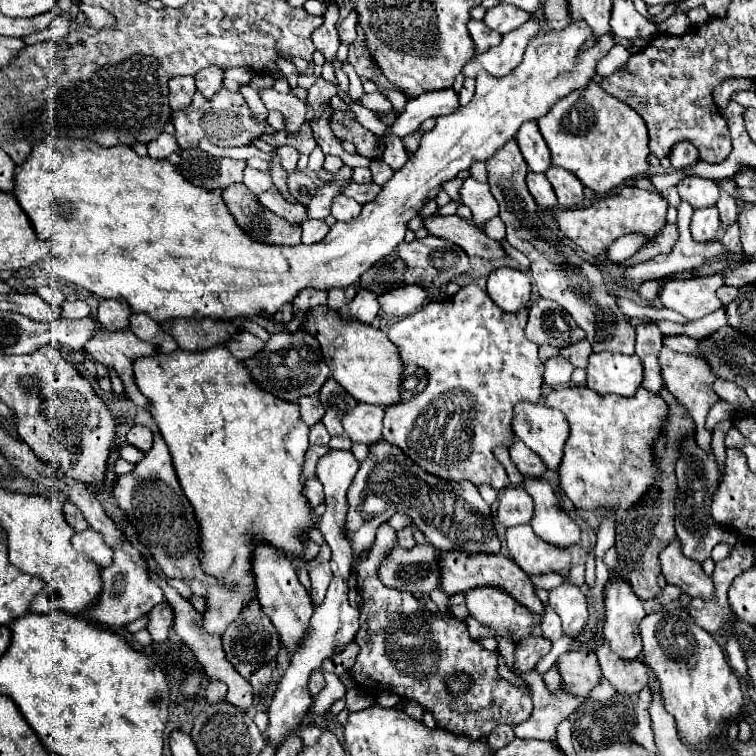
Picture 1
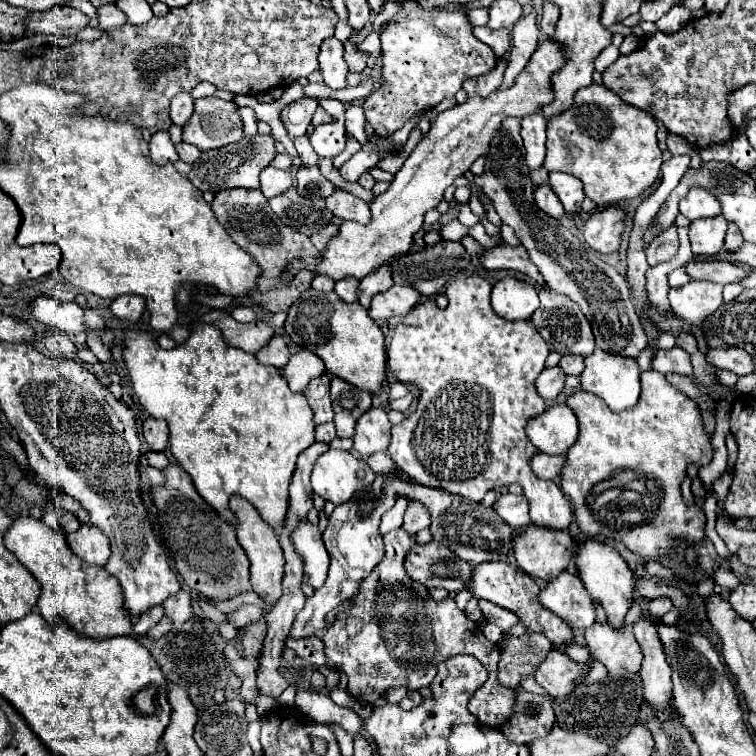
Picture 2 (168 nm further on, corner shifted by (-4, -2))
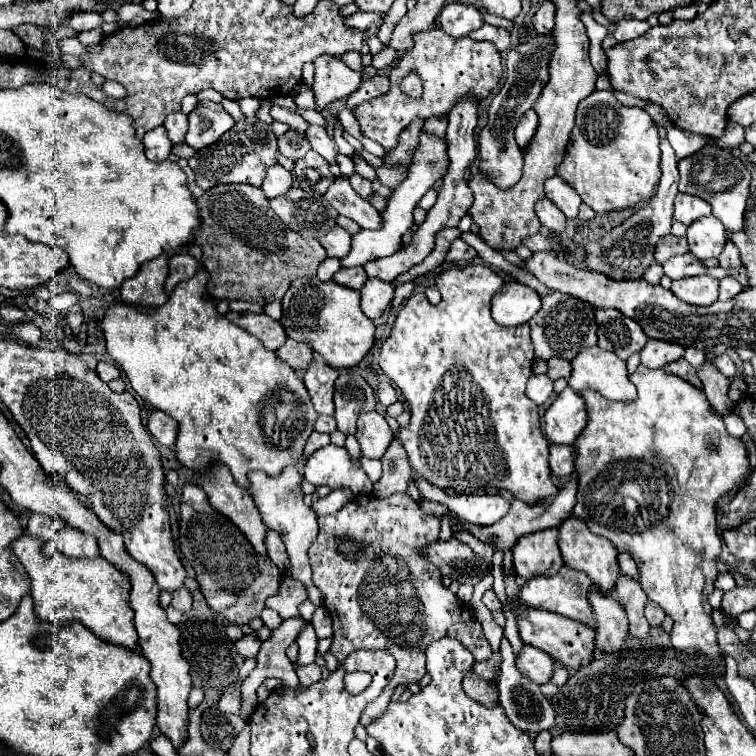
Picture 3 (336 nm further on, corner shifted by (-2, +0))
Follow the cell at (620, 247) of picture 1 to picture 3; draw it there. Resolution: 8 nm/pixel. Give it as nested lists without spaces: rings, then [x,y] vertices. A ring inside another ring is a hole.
[[[707,144],[697,154],[683,158],[679,162],[679,172],[681,172],[679,192],[693,194],[707,200],[713,208],[713,216],[719,218],[727,230],[743,228],[743,212],[745,212],[747,196],[749,196],[751,178],[745,164],[739,158],[735,158],[729,150],[723,150],[715,144]]]

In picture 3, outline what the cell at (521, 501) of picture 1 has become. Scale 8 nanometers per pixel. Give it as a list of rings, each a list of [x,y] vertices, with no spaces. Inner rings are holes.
[[[417,480],[419,490],[433,502],[441,502],[447,506],[455,516],[473,524],[473,526],[491,526],[501,520],[507,510],[509,502],[503,500],[499,494],[477,494],[477,492],[461,492],[455,496],[447,496],[441,488],[429,484],[427,480]]]

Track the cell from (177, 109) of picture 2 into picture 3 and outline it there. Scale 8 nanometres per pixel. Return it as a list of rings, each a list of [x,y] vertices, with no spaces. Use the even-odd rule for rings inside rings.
[[[173,112],[165,118],[163,122],[169,138],[173,144],[181,144],[185,142],[185,134],[187,134],[187,116],[183,112]]]

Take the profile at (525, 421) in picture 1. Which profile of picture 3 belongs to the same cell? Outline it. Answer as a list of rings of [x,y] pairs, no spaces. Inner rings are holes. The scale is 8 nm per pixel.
[[[565,388],[543,416],[543,432],[551,444],[573,444],[585,424],[585,400],[573,388]]]

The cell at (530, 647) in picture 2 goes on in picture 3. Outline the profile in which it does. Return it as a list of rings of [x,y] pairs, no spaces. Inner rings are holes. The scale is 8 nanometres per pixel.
[[[493,654],[489,660],[475,662],[473,672],[475,672],[479,678],[483,678],[483,680],[495,680],[495,672],[499,670],[499,664],[501,664],[501,656],[499,656],[499,654]]]

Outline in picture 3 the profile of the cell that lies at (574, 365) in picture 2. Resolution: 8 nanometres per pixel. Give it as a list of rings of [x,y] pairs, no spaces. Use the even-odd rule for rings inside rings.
[[[549,358],[547,360],[547,376],[551,380],[557,380],[557,378],[567,378],[571,374],[571,362],[569,360],[563,360],[563,358]]]

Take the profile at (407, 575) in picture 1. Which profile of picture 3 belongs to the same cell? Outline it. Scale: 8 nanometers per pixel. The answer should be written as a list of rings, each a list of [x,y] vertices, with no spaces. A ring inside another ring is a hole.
[[[451,538],[447,542],[437,540],[425,550],[427,558],[439,566],[441,574],[451,576],[459,584],[477,584],[487,572],[493,570],[493,562],[479,558],[467,544]]]

